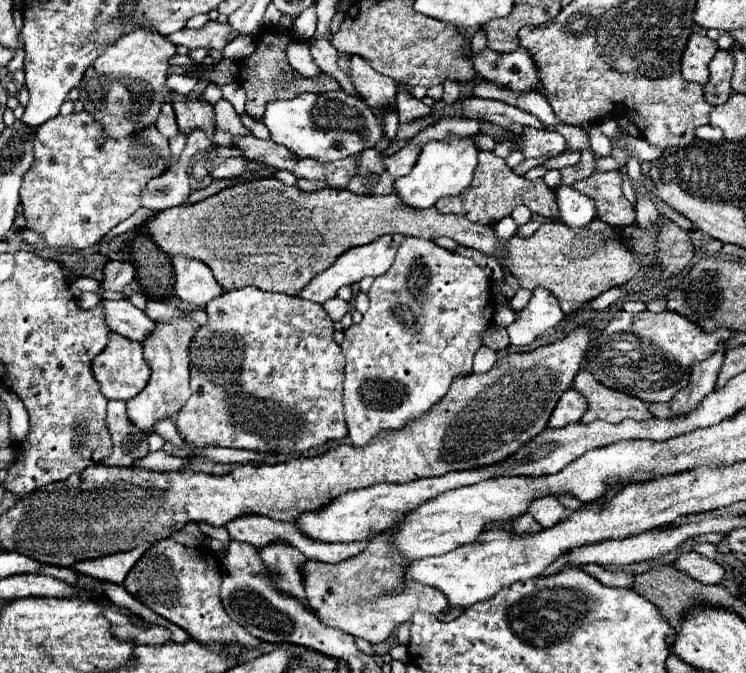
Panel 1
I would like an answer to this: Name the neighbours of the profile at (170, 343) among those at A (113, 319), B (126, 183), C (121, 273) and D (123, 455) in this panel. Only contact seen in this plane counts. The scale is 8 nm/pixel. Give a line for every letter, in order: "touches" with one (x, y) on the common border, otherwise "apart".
A: touches (150, 332)
B: apart
C: apart
D: touches (132, 421)

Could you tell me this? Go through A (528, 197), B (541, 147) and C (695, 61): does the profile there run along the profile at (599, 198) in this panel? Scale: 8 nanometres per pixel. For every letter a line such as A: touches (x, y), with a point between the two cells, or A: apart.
A: apart
B: apart
C: apart

